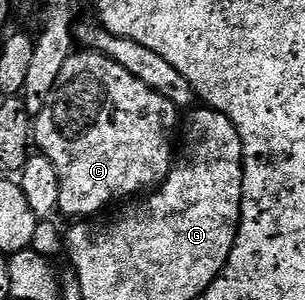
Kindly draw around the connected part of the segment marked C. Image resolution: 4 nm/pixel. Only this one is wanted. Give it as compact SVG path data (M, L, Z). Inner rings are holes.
M83 49L80 55L73 53L43 101L43 112L33 123L33 143L57 169L61 181L59 211L67 214L68 220L90 220L98 216L95 215L98 211L106 212L110 203L119 205L140 193L150 192L167 178L173 166L171 142L175 139L180 108L112 59L91 49Z

